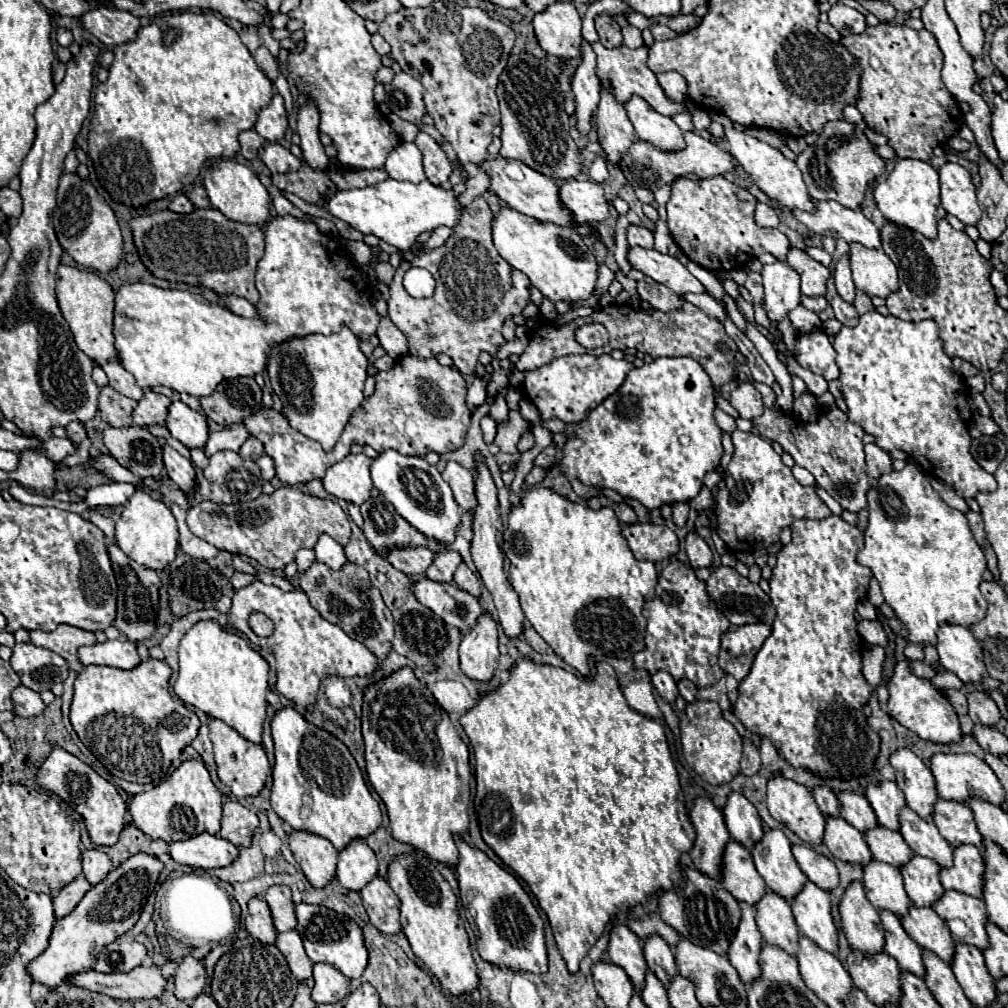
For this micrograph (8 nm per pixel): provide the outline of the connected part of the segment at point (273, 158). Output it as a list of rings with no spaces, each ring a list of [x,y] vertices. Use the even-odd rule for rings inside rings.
[[[270,144],[262,150],[262,162],[268,166],[272,174],[286,174],[296,172],[302,166],[302,160],[296,158],[290,150],[280,144]]]

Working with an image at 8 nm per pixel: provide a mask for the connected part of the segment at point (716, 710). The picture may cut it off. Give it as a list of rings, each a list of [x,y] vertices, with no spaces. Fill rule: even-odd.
[[[692,702],[686,706],[686,712],[680,716],[682,746],[686,762],[696,770],[696,774],[714,786],[730,782],[740,772],[742,758],[742,738],[736,728],[722,718],[720,706],[716,702]]]

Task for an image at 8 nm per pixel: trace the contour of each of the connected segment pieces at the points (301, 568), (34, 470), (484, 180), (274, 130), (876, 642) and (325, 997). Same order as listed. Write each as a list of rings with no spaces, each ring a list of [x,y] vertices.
[[[302,548],[300,552],[296,552],[298,572],[306,572],[306,570],[312,566],[314,560],[316,560],[316,558],[314,558],[314,550],[306,550],[306,548]]]
[[[20,452],[18,468],[10,472],[10,478],[44,496],[52,496],[56,490],[54,470],[56,470],[54,460],[22,460],[22,452]]]
[[[480,164],[478,166],[478,174],[476,176],[470,176],[466,180],[466,192],[460,194],[460,204],[468,206],[472,202],[472,198],[476,196],[482,196],[486,190],[490,188],[490,174],[484,170],[484,166]]]
[[[274,94],[270,104],[258,112],[258,120],[254,124],[254,130],[268,142],[278,142],[288,128],[284,100],[280,94]]]
[[[860,620],[858,622],[858,632],[860,632],[860,636],[868,642],[868,644],[872,644],[872,646],[886,646],[888,644],[888,638],[886,638],[886,632],[884,632],[884,628],[882,628],[882,624],[878,622],[878,620],[874,620],[874,622],[868,622],[868,620]]]
[[[314,964],[314,982],[312,1000],[316,1004],[342,1002],[348,994],[348,978],[330,964]]]

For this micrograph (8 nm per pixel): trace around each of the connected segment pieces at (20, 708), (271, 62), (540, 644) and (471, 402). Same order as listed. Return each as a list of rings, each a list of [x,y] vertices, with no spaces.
[[[18,686],[12,692],[12,700],[14,700],[14,714],[30,718],[30,716],[38,716],[44,712],[46,704],[42,702],[40,694],[26,688],[26,686]]]
[[[260,46],[260,48],[256,50],[254,60],[256,60],[258,68],[264,70],[266,76],[268,76],[272,82],[276,82],[276,78],[278,78],[278,64],[276,64],[276,60],[272,58],[272,54],[270,54],[270,50],[268,50],[266,46]]]
[[[533,627],[524,628],[523,637],[528,644],[539,653],[546,653],[549,648],[548,644],[541,638]]]
[[[482,376],[482,378],[474,378],[474,384],[468,388],[468,396],[466,396],[466,402],[468,402],[468,408],[474,412],[484,400],[486,400],[486,384],[488,384],[490,376]]]

